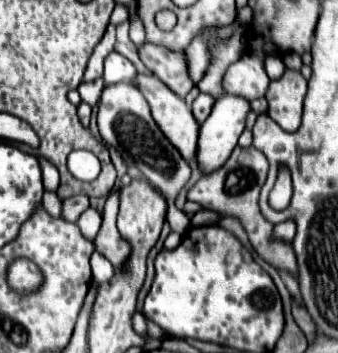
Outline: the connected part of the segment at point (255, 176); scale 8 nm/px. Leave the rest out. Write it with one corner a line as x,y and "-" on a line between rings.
236,146
234,152
230,154
228,162
222,168
218,168
216,172
208,174
206,178
202,176
188,190
186,198
190,202
198,202
204,210
212,210
212,212
220,214
222,218
226,218
226,216
238,218
240,224
244,226
248,238
250,238
252,248
266,262
270,262
276,268
284,268
284,270
290,270
292,274
298,274
298,270
296,270
296,256
294,256
292,246
284,244
284,242
272,242
270,240
274,226
262,216
262,212
258,208
258,194
260,194
260,188
266,182
266,174
268,174
268,160
266,160
266,156
260,150
256,150
254,146
248,146
248,148

